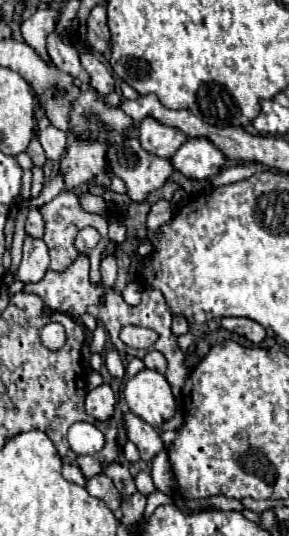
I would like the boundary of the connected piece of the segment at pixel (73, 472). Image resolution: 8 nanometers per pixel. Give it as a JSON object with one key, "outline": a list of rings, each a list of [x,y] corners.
{"outline":[[[63,465],[63,477],[71,483],[77,483],[77,485],[85,485],[87,479],[83,477],[81,469],[77,465]]]}

